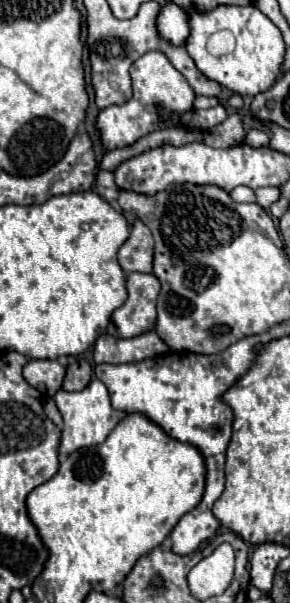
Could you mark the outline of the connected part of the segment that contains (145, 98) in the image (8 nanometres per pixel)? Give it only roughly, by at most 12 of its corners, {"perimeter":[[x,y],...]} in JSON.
{"perimeter":[[161,51],[131,65],[133,97],[97,117],[103,147],[151,133],[155,105],[193,107],[195,91]]}

